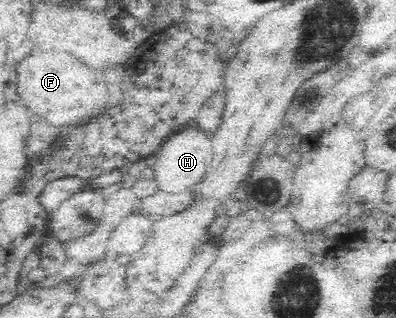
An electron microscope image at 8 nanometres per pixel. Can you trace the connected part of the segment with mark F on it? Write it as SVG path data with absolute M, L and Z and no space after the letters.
M42 52L38 56L28 56L22 64L16 66L16 90L26 102L26 106L42 116L44 120L50 120L58 126L68 126L80 122L80 118L94 116L108 104L108 86L116 82L106 82L104 72L84 66L82 62L74 62L68 54L56 54L56 52Z

